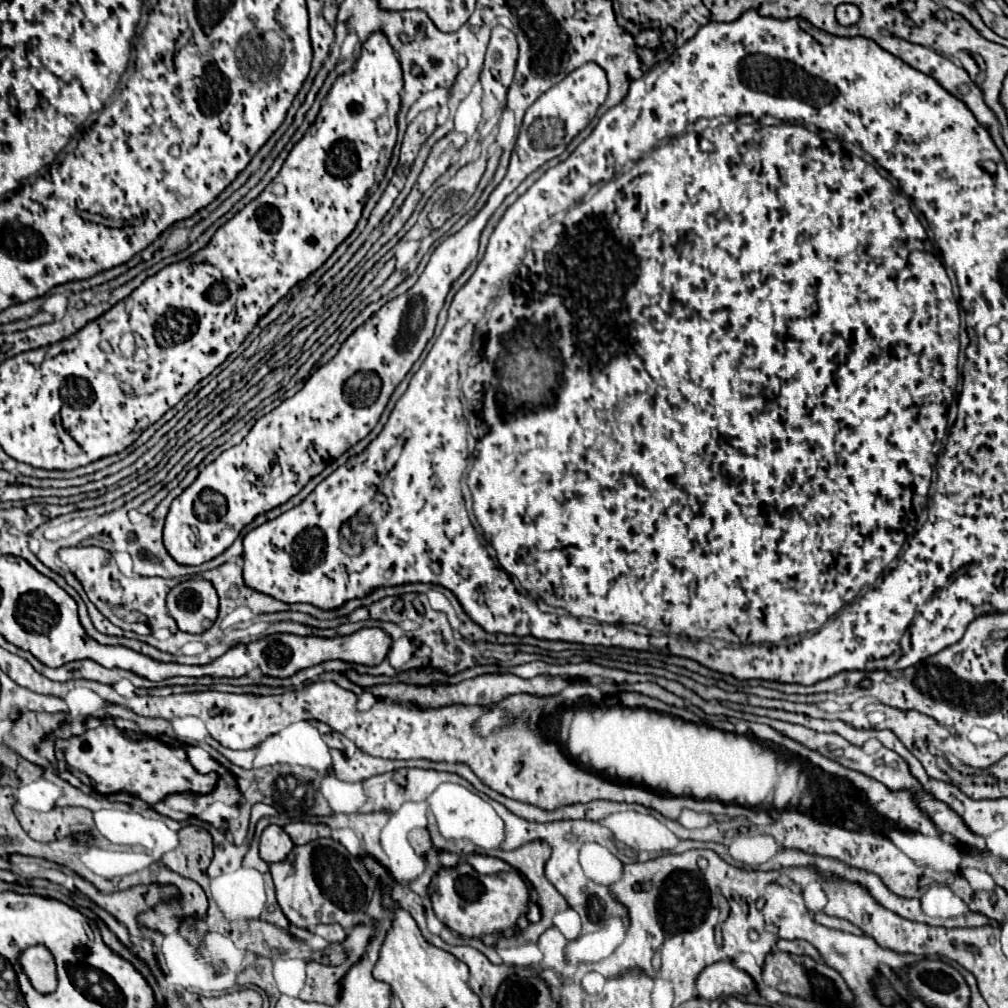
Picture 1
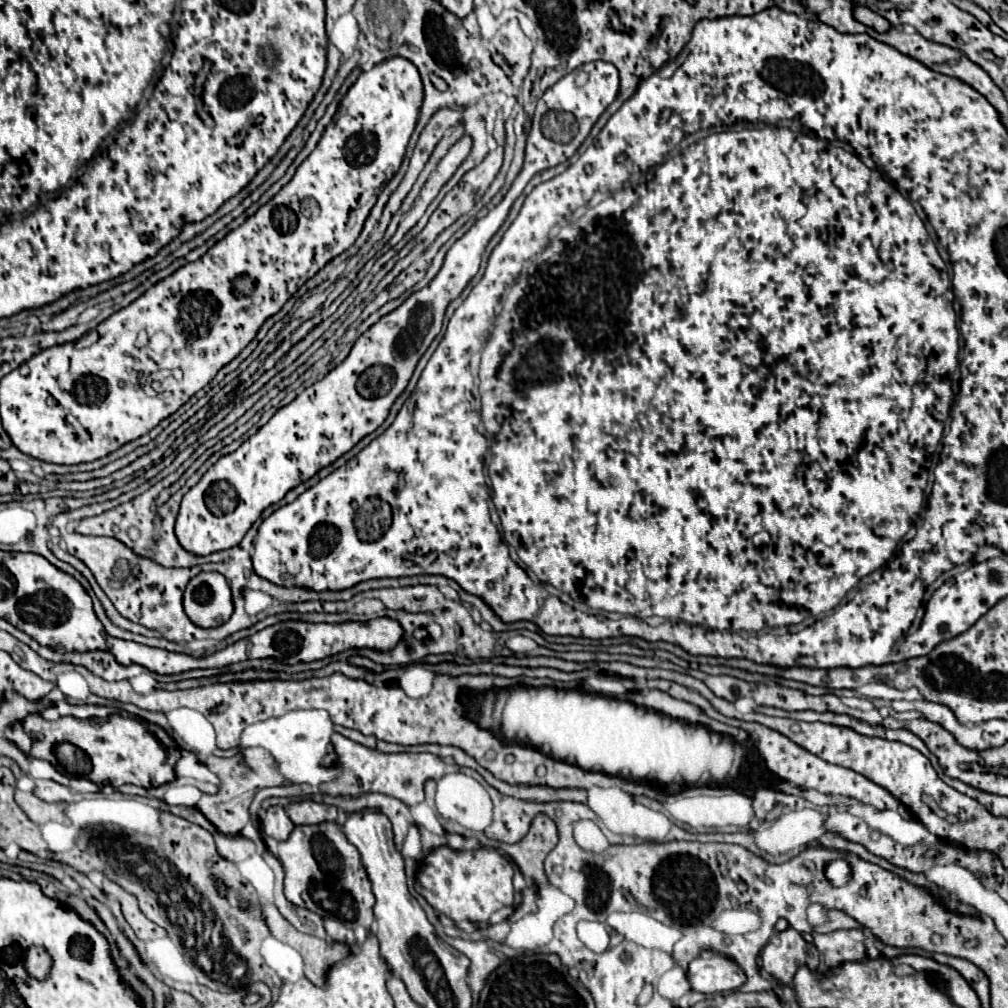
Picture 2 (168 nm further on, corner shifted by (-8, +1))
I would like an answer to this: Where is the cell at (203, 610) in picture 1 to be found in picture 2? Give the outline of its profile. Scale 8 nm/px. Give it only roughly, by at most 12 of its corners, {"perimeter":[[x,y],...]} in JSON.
{"perimeter":[[201,572],[185,588],[183,608],[201,628],[233,614],[219,572]]}

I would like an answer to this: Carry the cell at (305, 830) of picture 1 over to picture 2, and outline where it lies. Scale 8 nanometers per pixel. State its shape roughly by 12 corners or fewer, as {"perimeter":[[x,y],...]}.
{"perimeter":[[311,800],[291,802],[287,814],[295,826],[337,822],[335,806]]}

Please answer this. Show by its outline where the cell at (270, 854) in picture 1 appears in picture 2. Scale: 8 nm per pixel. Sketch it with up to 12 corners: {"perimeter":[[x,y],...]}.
{"perimeter":[[271,806],[261,824],[265,836],[283,842],[295,824],[281,806]]}

